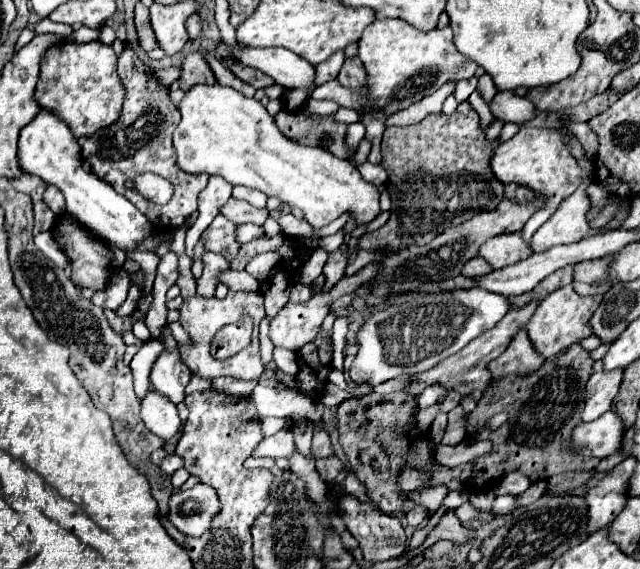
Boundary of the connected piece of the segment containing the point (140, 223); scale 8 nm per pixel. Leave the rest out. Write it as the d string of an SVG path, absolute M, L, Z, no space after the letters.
M40 110L38 118L30 122L20 132L18 142L18 160L24 172L40 176L48 184L60 188L66 196L66 210L84 226L94 230L106 242L118 246L126 254L130 252L154 252L156 246L164 244L168 234L158 234L150 220L122 194L118 194L108 182L100 182L98 176L92 172L82 170L82 156L80 146L66 122L62 122L56 114L48 110Z

